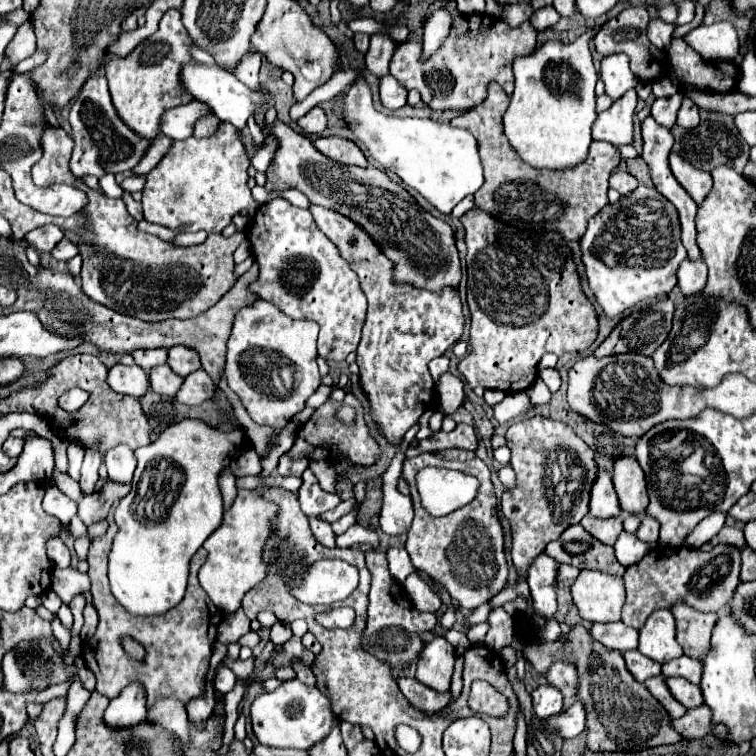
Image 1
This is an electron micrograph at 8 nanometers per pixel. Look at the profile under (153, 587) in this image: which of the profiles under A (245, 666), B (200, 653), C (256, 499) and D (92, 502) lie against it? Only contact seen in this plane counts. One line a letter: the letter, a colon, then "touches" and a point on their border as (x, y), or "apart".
A: apart
B: touches (122, 604)
C: touches (214, 530)
D: touches (128, 492)

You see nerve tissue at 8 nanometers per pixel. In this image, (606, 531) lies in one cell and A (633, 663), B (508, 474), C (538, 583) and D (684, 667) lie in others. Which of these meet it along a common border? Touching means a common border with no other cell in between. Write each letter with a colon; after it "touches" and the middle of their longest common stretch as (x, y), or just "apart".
A: apart
B: apart
C: apart
D: apart

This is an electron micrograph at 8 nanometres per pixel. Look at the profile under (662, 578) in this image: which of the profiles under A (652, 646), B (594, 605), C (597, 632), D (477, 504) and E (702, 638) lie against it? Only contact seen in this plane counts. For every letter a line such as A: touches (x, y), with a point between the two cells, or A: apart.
A: touches (651, 614)
B: touches (625, 597)
C: touches (629, 625)
D: apart
E: touches (694, 608)

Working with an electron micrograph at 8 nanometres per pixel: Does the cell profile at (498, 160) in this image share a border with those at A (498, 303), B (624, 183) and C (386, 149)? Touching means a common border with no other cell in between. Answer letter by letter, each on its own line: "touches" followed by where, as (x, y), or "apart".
A: touches (518, 228)
B: touches (609, 177)
C: touches (477, 150)

